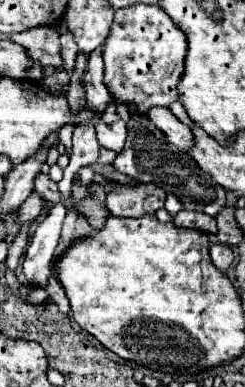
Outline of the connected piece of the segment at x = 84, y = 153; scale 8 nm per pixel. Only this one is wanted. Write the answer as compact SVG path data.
M98 118L88 120L80 126L74 128L74 138L72 138L72 156L70 156L70 164L64 170L64 178L58 182L58 188L62 192L62 198L70 196L70 188L72 188L72 180L76 176L76 172L82 166L92 166L96 164L98 156L100 156L100 144L96 140L94 134L94 124L98 122Z

